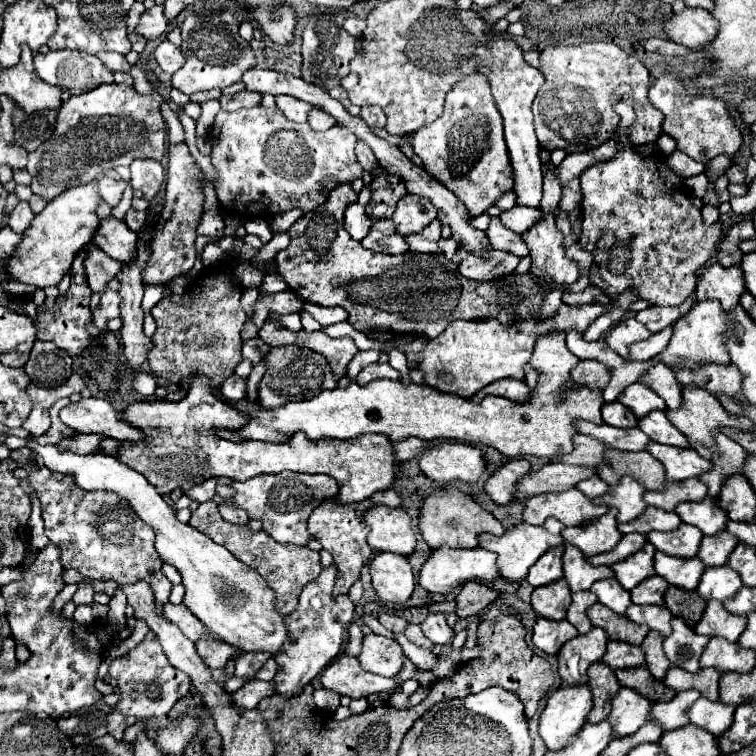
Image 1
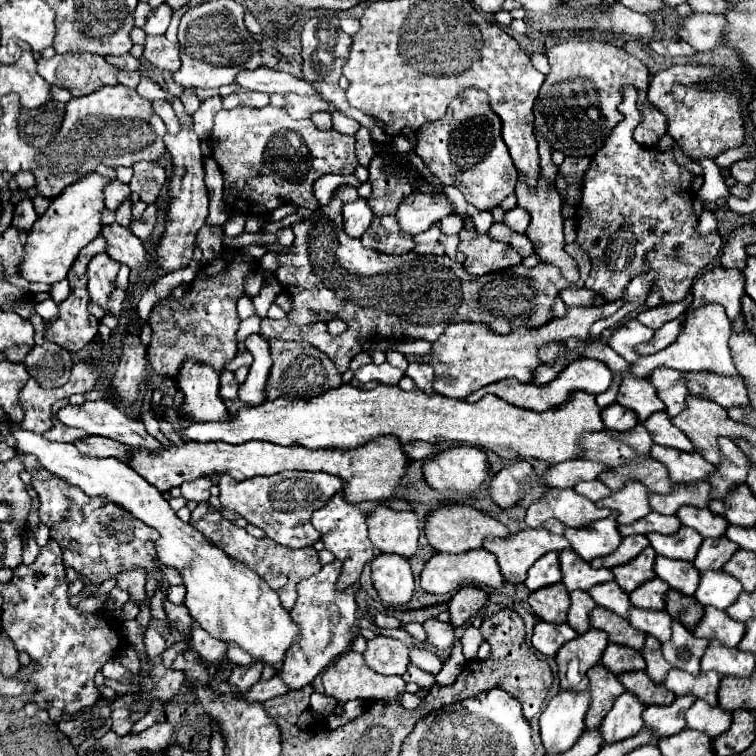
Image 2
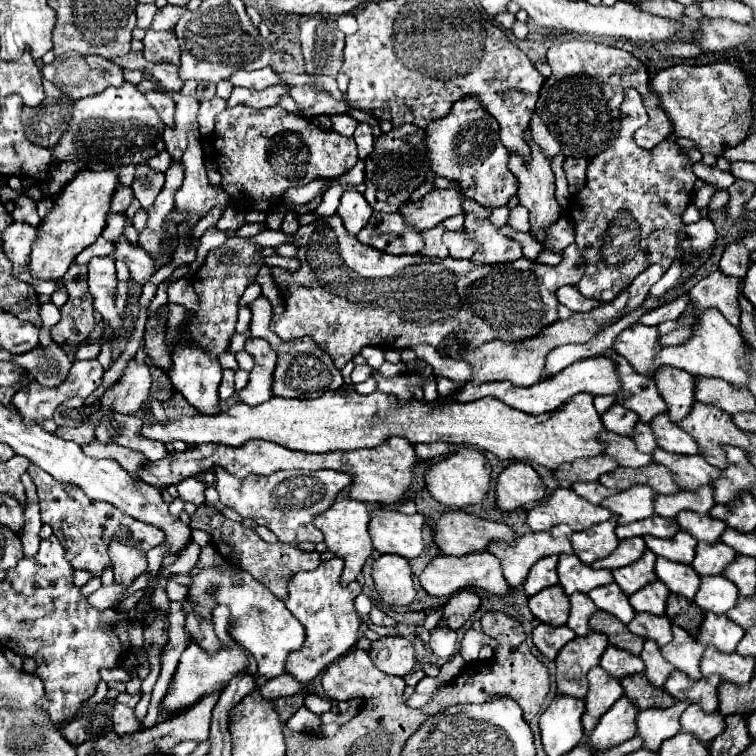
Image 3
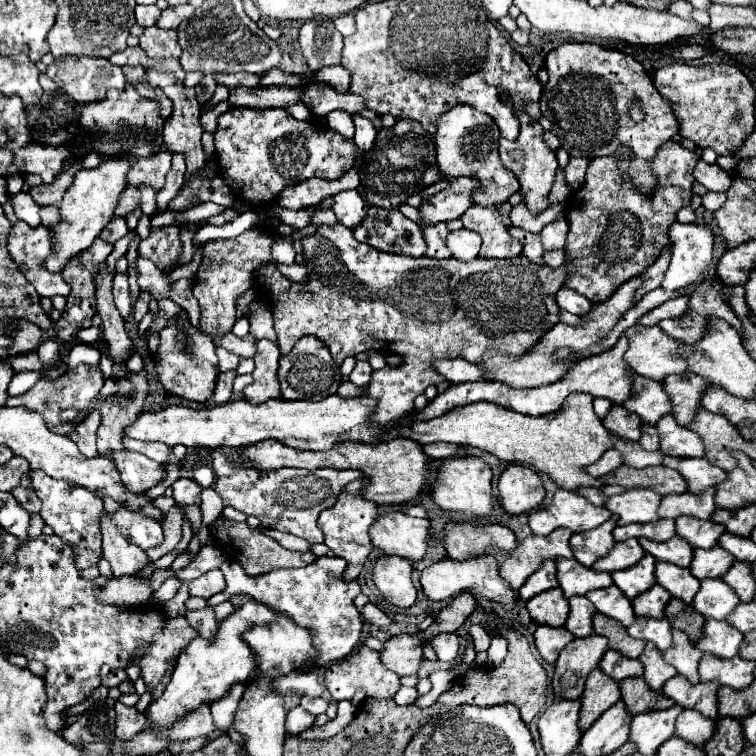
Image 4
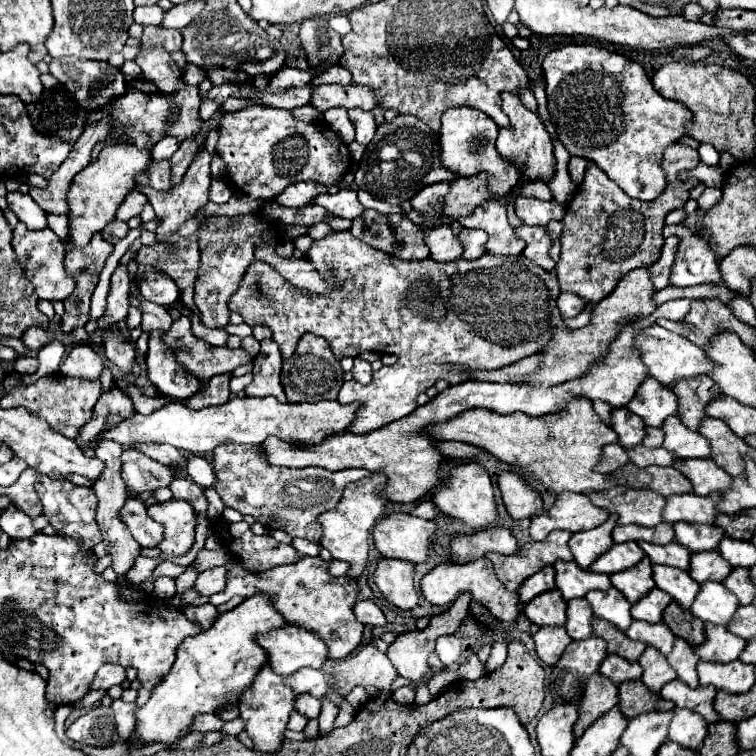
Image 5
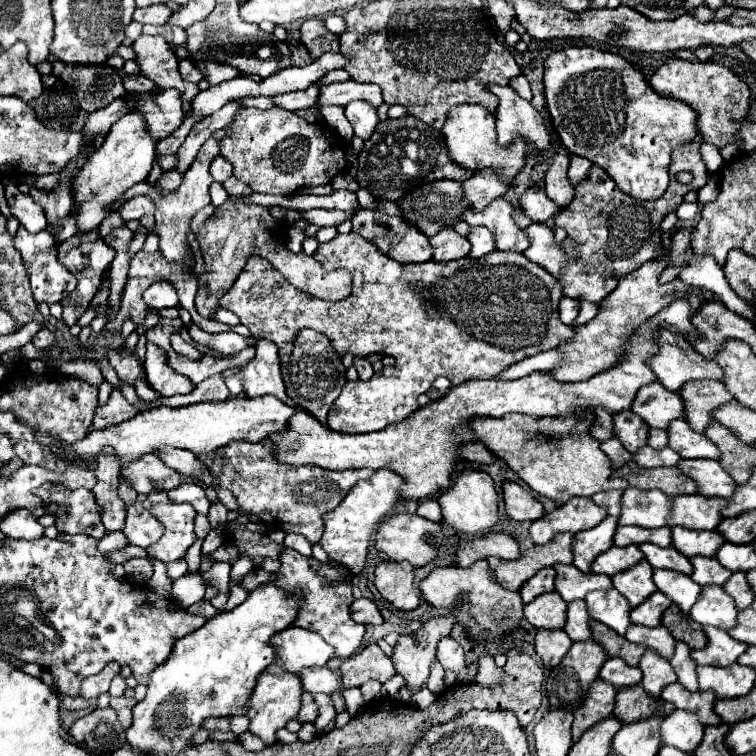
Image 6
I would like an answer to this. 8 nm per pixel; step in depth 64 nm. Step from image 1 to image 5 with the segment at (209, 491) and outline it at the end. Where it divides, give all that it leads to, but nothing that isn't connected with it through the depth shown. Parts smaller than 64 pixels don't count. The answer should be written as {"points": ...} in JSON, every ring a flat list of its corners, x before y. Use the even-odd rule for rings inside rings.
{"points":[[174,478,170,488,172,488,172,494,174,494,176,500,184,500,184,502,192,504,192,508,202,516,206,514,208,502,204,498,204,488,202,486,198,486,190,478]]}

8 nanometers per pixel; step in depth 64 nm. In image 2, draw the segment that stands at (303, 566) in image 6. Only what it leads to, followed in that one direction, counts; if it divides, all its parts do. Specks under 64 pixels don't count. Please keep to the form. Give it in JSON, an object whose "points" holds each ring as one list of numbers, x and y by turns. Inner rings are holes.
{"points":[[332,562,322,566,322,570,300,582,298,588,298,600,296,606,290,610,290,618,300,626,300,636,298,640,288,648,288,652,284,654,284,662,282,668,278,672,278,676,284,680,284,684,290,690,300,690,308,684,312,684,312,680,332,662,336,660,342,652,348,650,348,646,354,640,354,626,356,626,356,600,354,600,354,592,356,588,360,588,360,584,350,586,348,592,336,592,336,580,340,574,342,564,340,562]]}

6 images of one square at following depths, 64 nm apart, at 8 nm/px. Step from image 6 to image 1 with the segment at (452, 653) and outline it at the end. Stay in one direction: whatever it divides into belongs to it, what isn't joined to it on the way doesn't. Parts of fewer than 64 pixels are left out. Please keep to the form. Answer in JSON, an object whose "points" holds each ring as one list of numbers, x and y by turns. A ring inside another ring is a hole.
{"points":[[436,612,430,614,422,624,420,624,422,632,426,634,426,638,430,638,436,646,444,646,450,644,454,632,450,630,450,626,446,624,446,614,444,612]]}

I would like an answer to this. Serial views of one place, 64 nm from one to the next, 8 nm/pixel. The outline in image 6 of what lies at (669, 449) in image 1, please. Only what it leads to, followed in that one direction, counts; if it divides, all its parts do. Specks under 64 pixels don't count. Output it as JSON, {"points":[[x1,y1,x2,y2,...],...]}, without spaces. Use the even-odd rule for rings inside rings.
{"points":[[680,460,676,464,686,476,696,480,698,494,702,496,720,496,732,498,736,482,732,476,718,464,718,460]]}

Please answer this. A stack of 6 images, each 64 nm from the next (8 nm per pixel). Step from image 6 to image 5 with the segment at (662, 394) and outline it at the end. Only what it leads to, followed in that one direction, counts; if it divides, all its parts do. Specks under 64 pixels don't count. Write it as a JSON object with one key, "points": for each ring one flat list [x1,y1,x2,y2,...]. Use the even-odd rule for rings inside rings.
{"points":[[648,376,638,386,634,398,628,402,626,408,638,414,648,426,660,428,668,416,678,412,678,402,670,388,662,386,658,380,652,380]]}

